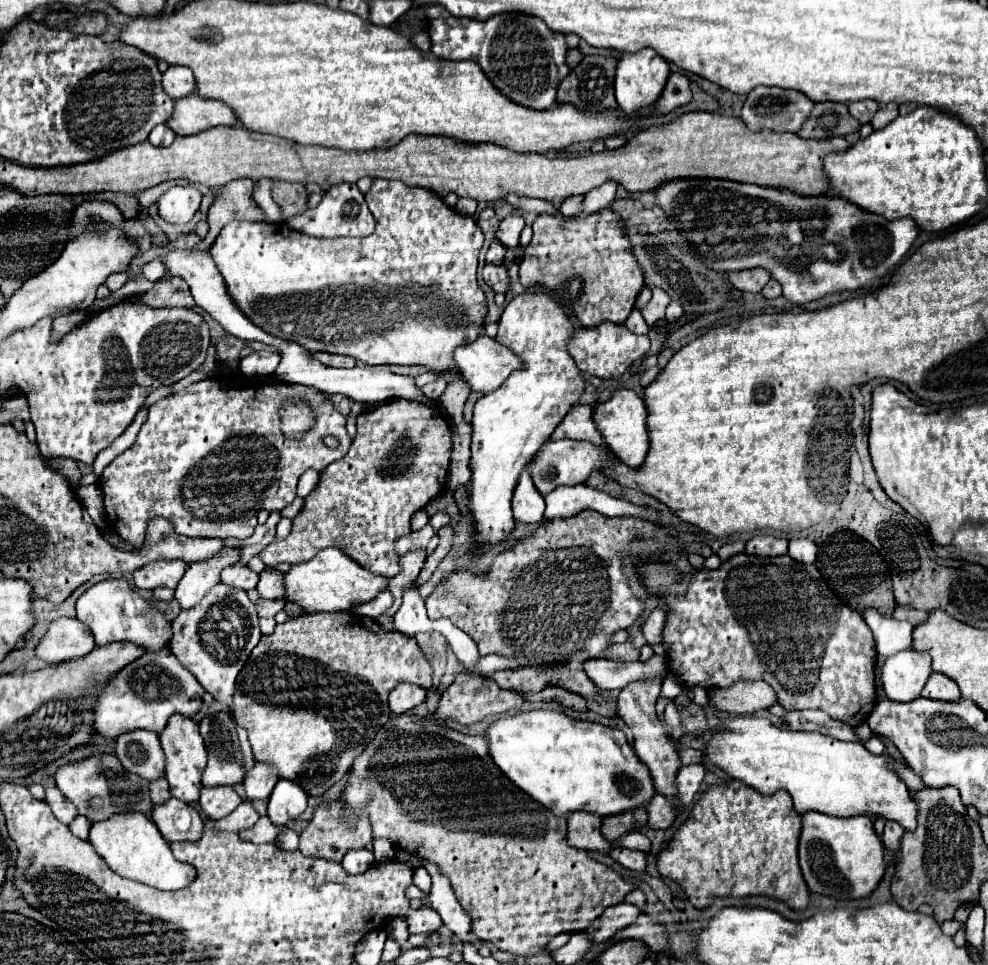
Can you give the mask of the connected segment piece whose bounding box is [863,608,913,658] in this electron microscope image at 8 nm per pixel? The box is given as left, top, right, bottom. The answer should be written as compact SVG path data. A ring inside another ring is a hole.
M867 608L863 612L863 620L873 632L873 638L877 642L877 652L881 658L889 658L895 652L911 648L911 640L913 640L911 624L899 622L895 618L887 618L879 614L875 608Z

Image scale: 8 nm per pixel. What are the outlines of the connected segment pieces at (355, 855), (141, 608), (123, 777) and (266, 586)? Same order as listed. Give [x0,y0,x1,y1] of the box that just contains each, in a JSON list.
[[341,848,375,874],[77,578,171,652],[55,754,153,822],[257,570,283,598]]

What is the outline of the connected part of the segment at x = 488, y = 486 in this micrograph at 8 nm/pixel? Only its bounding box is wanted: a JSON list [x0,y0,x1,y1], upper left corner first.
[467,280,585,558]

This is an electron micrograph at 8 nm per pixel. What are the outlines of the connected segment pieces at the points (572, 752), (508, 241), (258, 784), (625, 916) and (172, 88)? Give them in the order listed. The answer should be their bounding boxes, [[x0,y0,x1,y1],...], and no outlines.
[[487,710,655,818],[497,214,525,248],[243,762,279,800],[585,902,641,944],[163,66,195,100]]

